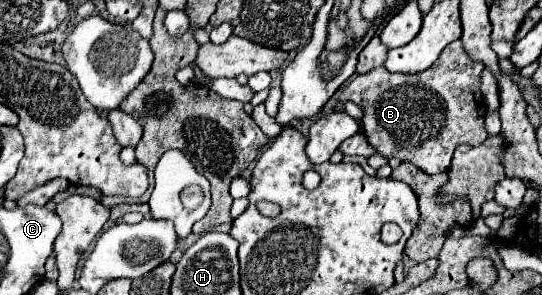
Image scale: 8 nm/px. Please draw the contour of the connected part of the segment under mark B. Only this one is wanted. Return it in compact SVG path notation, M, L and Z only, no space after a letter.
M455 40L431 68L419 74L393 74L381 66L355 76L343 88L341 100L351 100L363 110L363 132L379 154L397 156L427 174L439 174L449 168L459 144L477 146L487 138L487 106L483 94L479 94L483 68L485 64L471 60L461 40Z

